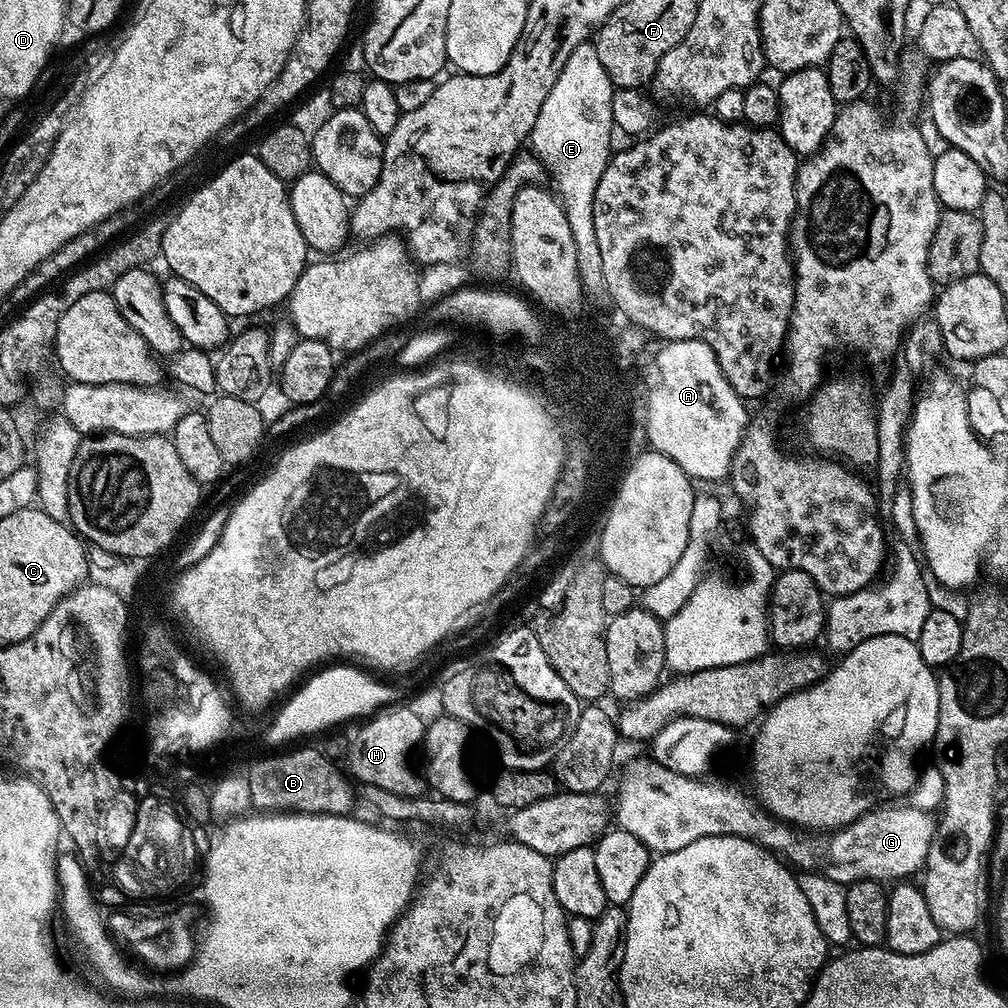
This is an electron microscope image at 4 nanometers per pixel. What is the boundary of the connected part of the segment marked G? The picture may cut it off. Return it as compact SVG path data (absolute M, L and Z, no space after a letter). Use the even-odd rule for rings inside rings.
M909 804L894 805L878 806L831 835L828 862L822 867L827 877L843 886L857 880L898 882L914 873L917 875L925 867L929 846L936 835L937 819L932 812Z

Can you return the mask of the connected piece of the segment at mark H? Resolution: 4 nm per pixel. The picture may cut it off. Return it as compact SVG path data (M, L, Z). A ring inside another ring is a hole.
M385 707L371 718L348 728L352 728L348 732L348 764L357 781L360 779L364 784L382 786L382 790L390 790L394 794L419 796L425 791L426 780L421 773L420 776L416 773L412 765L412 751L415 748L417 751L424 739L420 728L424 716L412 708L398 707Z

